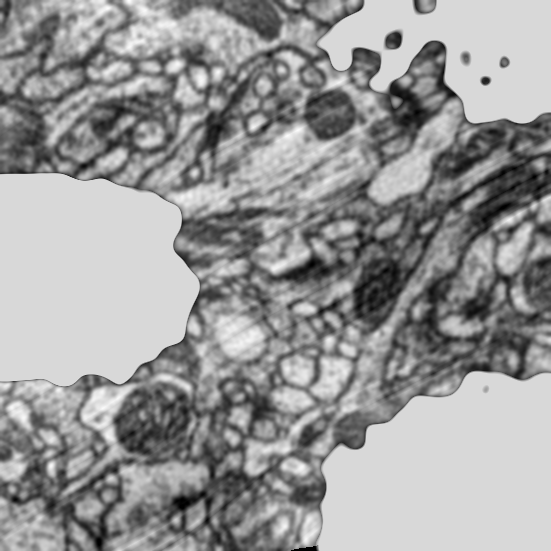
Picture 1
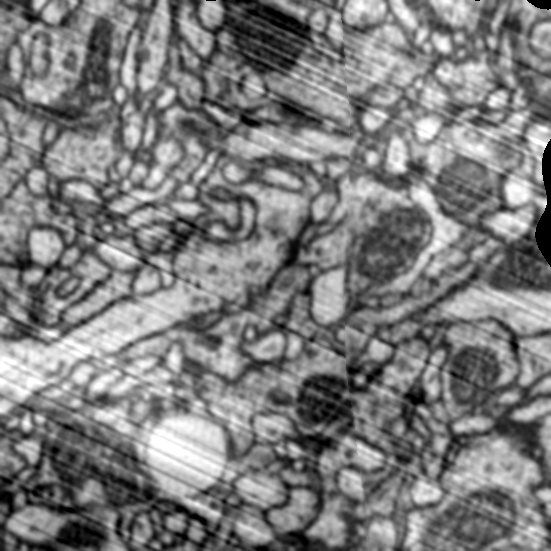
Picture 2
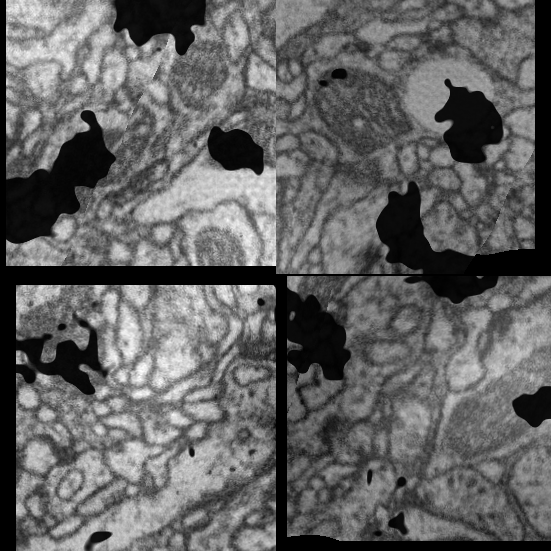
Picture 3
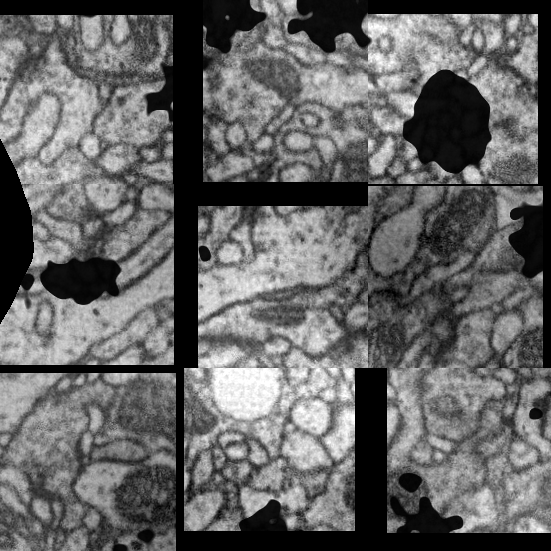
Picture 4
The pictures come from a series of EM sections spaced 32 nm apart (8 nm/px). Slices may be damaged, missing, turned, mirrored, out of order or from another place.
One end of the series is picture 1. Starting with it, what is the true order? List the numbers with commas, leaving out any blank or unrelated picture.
1, 4, 2, 3

